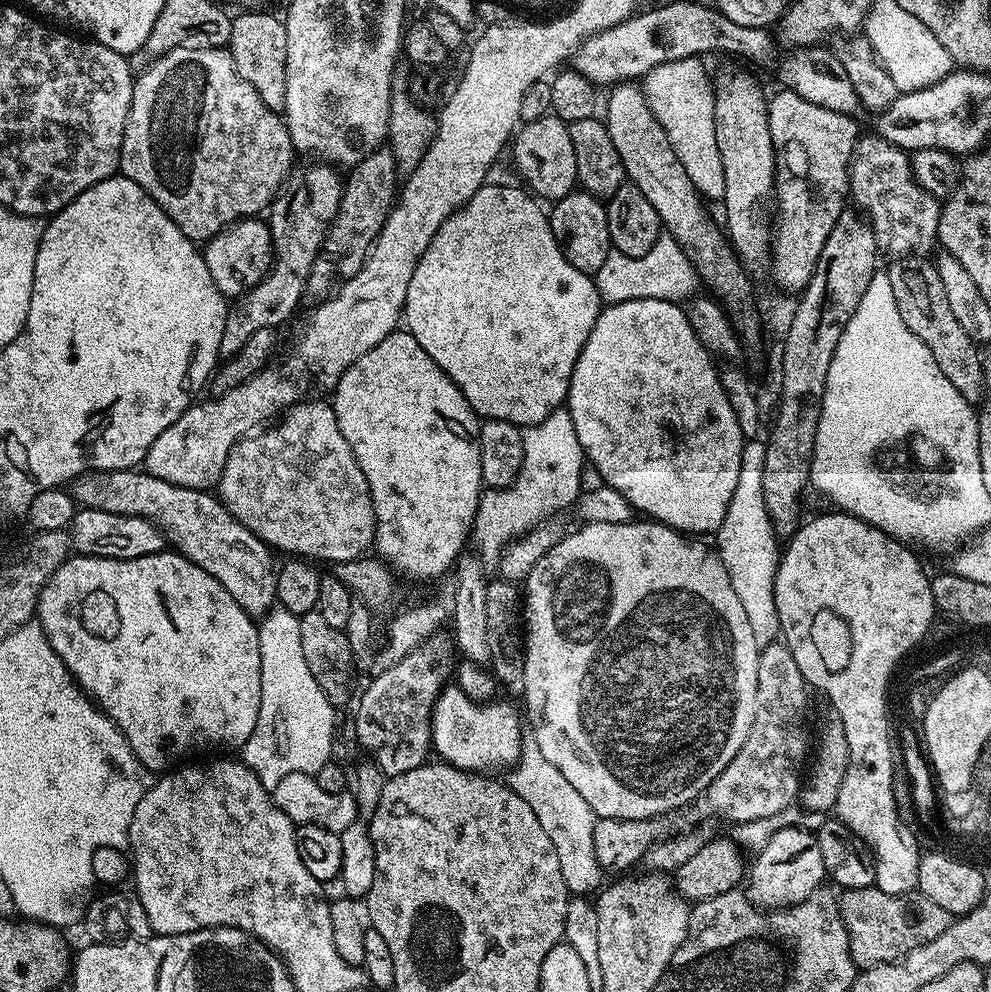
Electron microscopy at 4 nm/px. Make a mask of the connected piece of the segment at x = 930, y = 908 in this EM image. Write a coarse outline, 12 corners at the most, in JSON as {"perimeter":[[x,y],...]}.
{"perimeter":[[839,893],[860,970],[903,960],[954,919],[919,894]]}

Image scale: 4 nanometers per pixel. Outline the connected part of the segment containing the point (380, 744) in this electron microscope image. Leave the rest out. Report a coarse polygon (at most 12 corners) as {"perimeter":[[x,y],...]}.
{"perimeter":[[447,635],[379,671],[354,704],[385,777],[433,751],[432,707],[454,672]]}

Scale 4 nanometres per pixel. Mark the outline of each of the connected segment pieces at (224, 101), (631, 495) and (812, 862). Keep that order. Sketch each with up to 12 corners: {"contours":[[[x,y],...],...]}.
{"contours":[[[227,47],[135,77],[120,172],[193,242],[293,171]],[[601,311],[566,407],[637,513],[716,534],[746,441],[687,311]],[[783,828],[755,853],[753,904],[789,908],[825,883],[815,832]]]}

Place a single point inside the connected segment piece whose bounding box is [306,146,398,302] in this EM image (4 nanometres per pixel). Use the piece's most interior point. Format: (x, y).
(370, 186)

